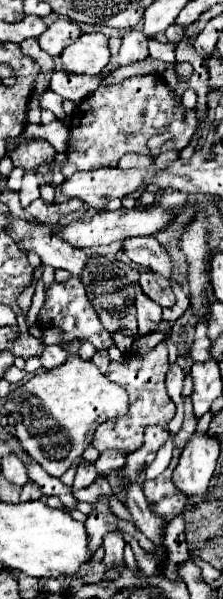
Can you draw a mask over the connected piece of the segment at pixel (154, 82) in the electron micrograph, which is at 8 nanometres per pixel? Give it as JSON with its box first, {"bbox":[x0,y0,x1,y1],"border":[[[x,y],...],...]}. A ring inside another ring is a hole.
{"bbox":[61,74,197,178],"border":[[[155,74],[133,76],[119,84],[99,86],[87,96],[73,112],[71,136],[67,146],[69,160],[61,164],[61,172],[69,178],[75,170],[93,170],[103,166],[117,166],[119,158],[127,152],[147,152],[147,140],[153,134],[171,132],[175,138],[163,144],[167,148],[185,148],[195,132],[197,116],[195,110],[185,110],[173,100],[171,88]]]}

